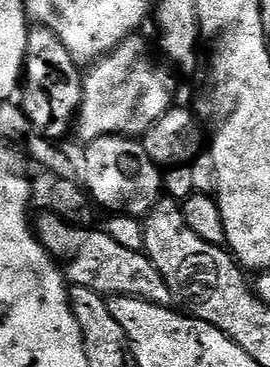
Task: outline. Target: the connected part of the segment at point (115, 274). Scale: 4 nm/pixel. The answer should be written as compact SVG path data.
M42 211L41 217L35 220L35 235L37 241L47 250L49 257L61 269L61 275L70 285L95 290L100 296L130 296L136 300L146 300L152 304L174 303L171 290L155 266L149 261L144 251L125 249L115 242L106 230L96 232L96 227L68 224L54 212Z

